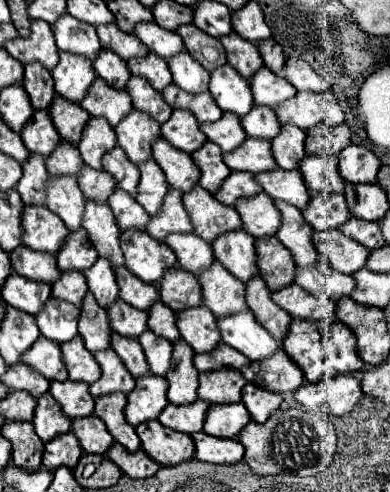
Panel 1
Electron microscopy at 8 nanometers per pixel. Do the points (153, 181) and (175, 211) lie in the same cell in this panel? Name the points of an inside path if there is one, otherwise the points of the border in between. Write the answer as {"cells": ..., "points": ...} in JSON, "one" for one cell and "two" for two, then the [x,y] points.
{"cells":"two","points":[[150,215],[158,215],[159,210],[163,205],[164,197],[167,195],[167,190],[170,187]]}

